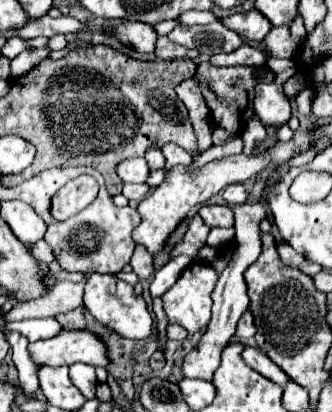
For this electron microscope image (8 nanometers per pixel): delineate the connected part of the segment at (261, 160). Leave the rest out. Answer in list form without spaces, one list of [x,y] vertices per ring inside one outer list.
[[[297,131],[291,141],[287,141],[287,143],[277,141],[267,153],[257,153],[251,157],[247,157],[243,153],[233,155],[233,157],[223,157],[223,159],[211,161],[209,165],[205,165],[201,169],[173,167],[171,171],[167,171],[167,179],[159,185],[159,189],[151,189],[149,195],[139,203],[137,211],[141,213],[141,223],[133,229],[133,241],[137,245],[143,245],[151,257],[159,255],[165,249],[167,239],[175,233],[175,229],[181,225],[181,221],[189,215],[189,211],[193,207],[205,203],[209,197],[223,191],[231,183],[243,183],[249,177],[255,177],[261,169],[271,167],[271,161],[273,161],[273,165],[285,163],[295,151],[303,151],[309,147],[309,137],[311,137],[311,131]]]

